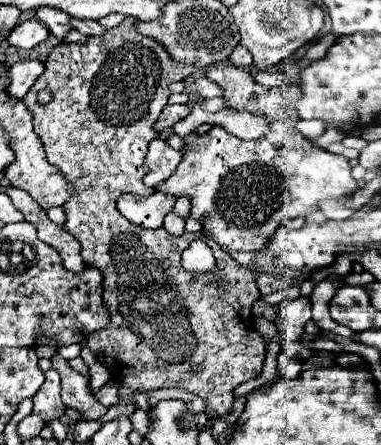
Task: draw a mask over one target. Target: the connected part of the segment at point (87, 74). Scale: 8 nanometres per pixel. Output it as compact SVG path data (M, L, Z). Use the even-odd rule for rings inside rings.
M129 16L129 18L125 18L117 28L107 30L103 36L99 36L99 38L93 38L93 36L91 36L87 44L67 44L67 42L61 42L59 46L55 46L55 48L51 50L47 62L45 62L45 72L43 72L43 74L37 78L37 82L31 86L31 90L27 92L27 96L23 98L23 102L25 102L27 108L33 112L35 134L37 134L37 136L41 138L41 142L43 142L43 148L45 148L45 154L47 154L47 162L53 164L53 166L57 166L57 168L61 170L61 174L65 174L65 178L75 186L73 196L63 204L63 210L65 210L65 216L67 216L63 228L65 228L69 234L73 234L73 236L81 242L81 256L83 256L85 264L87 264L87 266L95 266L95 268L99 268L99 270L103 272L103 304L105 304L105 308L107 308L107 312L109 312L109 320L111 320L111 322L109 322L107 328L97 330L95 334L91 334L91 336L87 338L87 346L89 346L91 352L97 356L97 360L111 370L113 380L115 380L119 386L129 386L129 388L135 388L135 390L139 390L139 392L143 392L143 390L147 390L147 388L185 388L185 390L189 390L189 392L201 396L201 398L207 402L207 410L205 410L205 412L209 414L209 418L217 418L217 416L227 414L227 412L231 410L233 390L235 390L241 382L251 380L251 378L255 378L255 376L261 374L261 366L263 366L263 360L265 360L265 340L263 340L263 336L259 336L259 332L253 328L251 318L249 318L249 316L251 316L251 304L253 304L261 294L259 294L259 290L257 290L253 272L251 272L251 270L245 270L243 266L239 266L227 252L223 252L223 250L217 246L217 242L207 242L207 244L211 246L211 250L213 250L213 254L215 254L217 268L219 268L221 272L225 272L225 280L231 284L231 288L227 288L229 292L219 292L219 298L217 298L217 294L215 294L213 290L209 290L209 284L205 282L205 280L207 280L205 276L197 276L197 274L191 274L191 272L185 272L185 270L183 270L183 266L181 266L181 252L189 246L189 242L191 242L193 238L203 238L201 232L193 232L193 234L191 234L191 232L183 232L179 238L175 238L173 234L167 234L167 232L147 234L145 228L139 228L139 226L135 226L133 222L119 222L119 210L115 208L115 200L117 200L123 192L133 192L133 194L139 194L139 196L149 196L149 192L153 192L151 188L147 188L147 186L143 184L143 176L145 176L145 172L147 172L145 166L143 166L143 162L145 162L145 154L147 154L147 144L149 144L151 140L159 138L159 132L155 130L155 122L157 122L161 110L165 108L165 104L167 104L167 100L169 100L169 84L171 84L171 82L179 82L179 80L183 80L183 78L189 78L189 76L195 72L195 66L185 64L185 62L175 62L159 42L155 42L153 38L147 38L147 36L139 34L139 32L135 30L137 22L139 22L139 20L135 20L135 18ZM41 90L49 90L49 92L51 92L53 100L51 100L49 104L39 104L39 102L37 102L37 94L39 94ZM193 364L203 364L203 372L201 372L201 374L195 374L195 372L191 370Z

